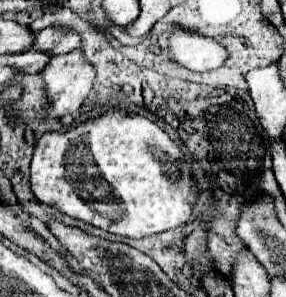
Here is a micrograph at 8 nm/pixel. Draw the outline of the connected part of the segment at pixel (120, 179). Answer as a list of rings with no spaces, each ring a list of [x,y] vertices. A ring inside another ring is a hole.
[[[119,109],[65,133],[45,133],[35,145],[31,161],[31,189],[43,205],[55,207],[75,219],[83,219],[83,215],[97,207],[101,229],[133,239],[179,227],[191,217],[191,209],[197,199],[197,189],[191,181],[191,165],[185,161],[183,151],[151,119]]]

